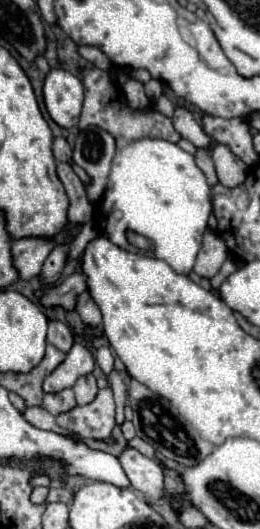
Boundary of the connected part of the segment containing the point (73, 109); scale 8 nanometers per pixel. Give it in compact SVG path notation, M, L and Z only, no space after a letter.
M56 68L46 74L44 80L44 102L50 118L62 126L72 128L78 124L80 108L84 100L84 86L78 76Z

